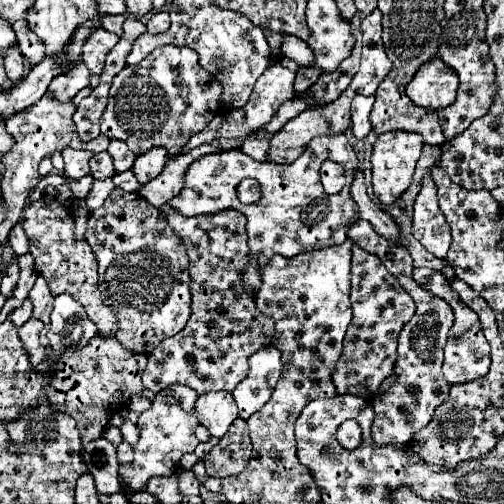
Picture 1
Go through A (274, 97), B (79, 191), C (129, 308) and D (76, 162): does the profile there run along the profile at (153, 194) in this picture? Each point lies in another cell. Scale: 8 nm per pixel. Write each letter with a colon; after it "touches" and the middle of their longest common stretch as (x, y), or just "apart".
A: touches (211, 141)
B: apart
C: touches (147, 201)
D: apart

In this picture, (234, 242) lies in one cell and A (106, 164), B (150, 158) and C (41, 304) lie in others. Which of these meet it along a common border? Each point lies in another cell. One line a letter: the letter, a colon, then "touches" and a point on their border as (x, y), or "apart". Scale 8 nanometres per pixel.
A: apart
B: apart
C: apart

